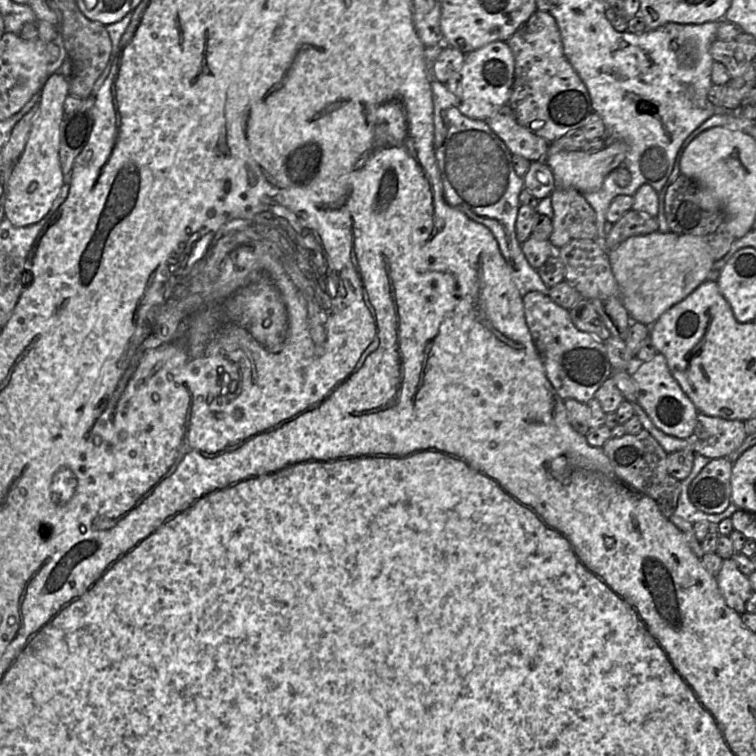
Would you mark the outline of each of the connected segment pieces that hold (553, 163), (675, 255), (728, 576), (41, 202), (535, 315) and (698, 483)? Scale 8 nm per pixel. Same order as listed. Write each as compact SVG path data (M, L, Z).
M613 140L611 144L606 144L603 149L595 153L587 153L583 150L550 151L549 146L544 161L552 170L557 187L573 188L580 193L595 192L601 188L606 176L623 165L627 151L627 144L620 140Z
M654 232L628 238L617 247L607 250L612 273L619 287L619 299L633 321L653 325L668 309L683 301L707 281L715 260L711 248L700 237Z
M724 559L715 576L726 604L738 614L746 612L746 603L753 589L747 576L737 567L733 559Z
M61 73L50 75L40 93L39 112L33 121L25 148L14 165L8 182L5 217L15 227L39 222L49 212L54 200L70 175L63 174L59 158L61 123L65 116L64 102L69 94L69 79Z
M530 291L522 297L522 301L527 327L551 386L562 400L574 399L586 404L612 376L604 341L578 330L569 310L553 302L549 295Z
M728 458L711 459L689 486L692 504L707 514L725 511L731 503L733 462Z

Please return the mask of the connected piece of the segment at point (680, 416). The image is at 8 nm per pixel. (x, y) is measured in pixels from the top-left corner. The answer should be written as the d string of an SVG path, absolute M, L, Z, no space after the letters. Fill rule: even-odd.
M661 353L647 362L638 362L627 370L637 386L637 403L652 423L664 433L680 439L688 439L694 432L698 410L671 374L667 361Z

